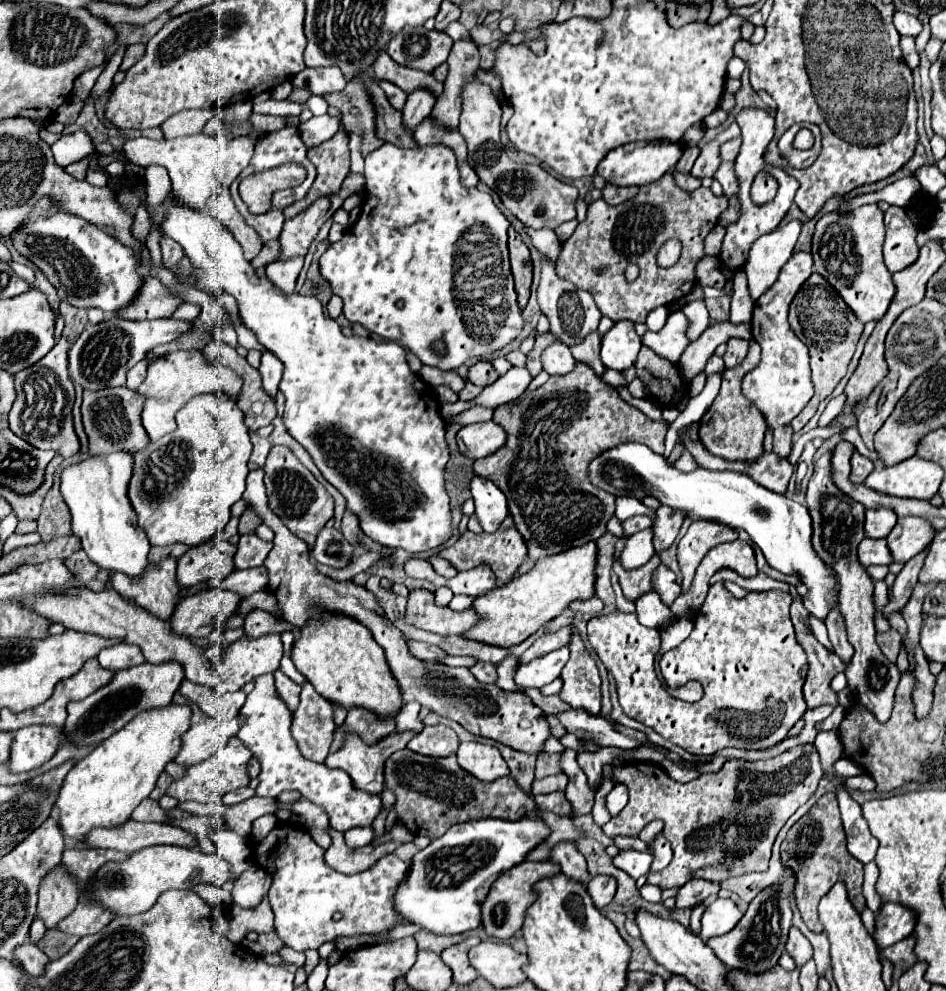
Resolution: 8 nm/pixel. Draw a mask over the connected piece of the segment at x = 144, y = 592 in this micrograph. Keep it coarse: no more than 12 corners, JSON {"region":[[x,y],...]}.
{"region":[[176,559],[148,567],[140,581],[110,573],[110,585],[152,615],[178,603]]}

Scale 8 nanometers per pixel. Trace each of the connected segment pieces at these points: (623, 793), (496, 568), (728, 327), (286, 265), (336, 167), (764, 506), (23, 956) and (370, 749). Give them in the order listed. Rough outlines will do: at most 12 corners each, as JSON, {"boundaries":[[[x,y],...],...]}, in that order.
{"boundaries":[[[616,785],[606,797],[610,815],[618,815],[628,803],[624,785]],[[508,515],[496,533],[464,531],[438,555],[456,569],[486,563],[496,587],[528,557]],[[750,323],[708,327],[680,357],[684,381],[730,337],[752,339]],[[304,257],[265,267],[266,277],[284,293],[294,293]],[[348,135],[308,151],[318,175],[302,201],[286,209],[292,219],[316,199],[340,191],[350,171]],[[628,441],[594,457],[592,485],[654,495],[744,529],[808,587],[824,619],[836,575],[812,549],[808,509],[736,471],[684,473]],[[30,941],[16,957],[32,975],[40,975],[48,957]],[[414,731],[390,733],[368,745],[344,733],[324,763],[342,769],[358,789],[382,793],[384,761],[404,749]]]}

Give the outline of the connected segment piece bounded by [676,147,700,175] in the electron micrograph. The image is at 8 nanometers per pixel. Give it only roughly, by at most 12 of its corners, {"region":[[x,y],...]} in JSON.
{"region":[[698,147],[684,149],[676,171],[688,175],[698,153]]}

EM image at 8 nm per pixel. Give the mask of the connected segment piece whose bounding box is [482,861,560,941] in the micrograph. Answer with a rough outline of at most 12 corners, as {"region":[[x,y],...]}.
{"region":[[550,861],[508,869],[482,903],[482,927],[510,939],[536,899],[532,885],[560,873]]}

